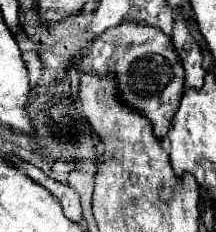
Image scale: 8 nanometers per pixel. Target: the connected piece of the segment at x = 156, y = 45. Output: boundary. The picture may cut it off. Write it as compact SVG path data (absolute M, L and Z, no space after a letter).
M133 21L109 27L103 35L95 39L87 57L85 51L81 51L81 61L77 63L77 67L89 73L113 73L119 79L123 101L149 117L159 139L167 135L171 117L175 115L175 109L179 107L179 97L183 95L185 73L173 41L161 29L139 25Z

